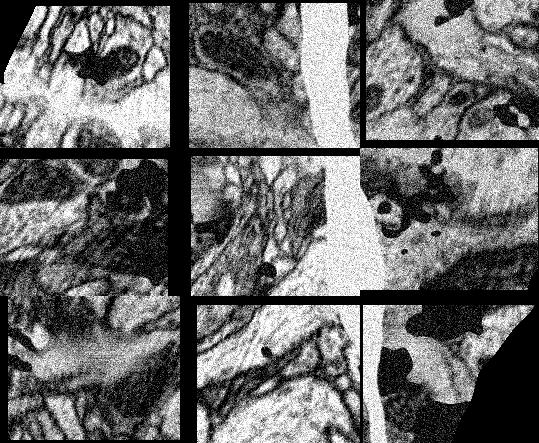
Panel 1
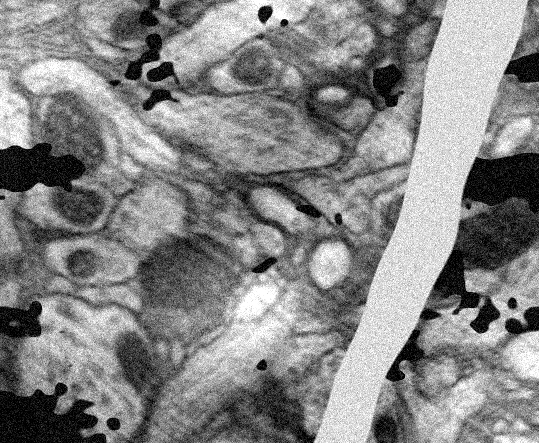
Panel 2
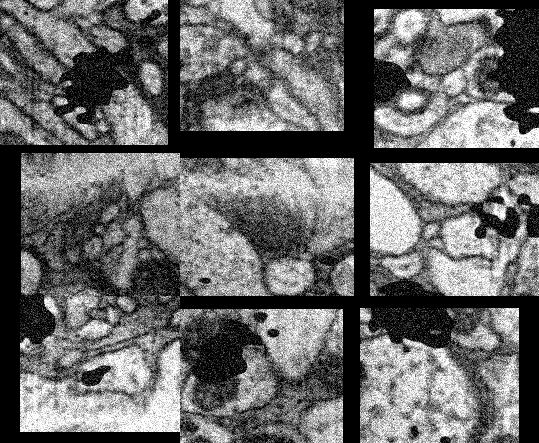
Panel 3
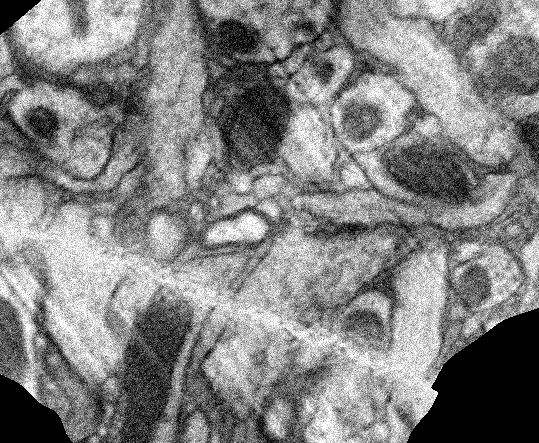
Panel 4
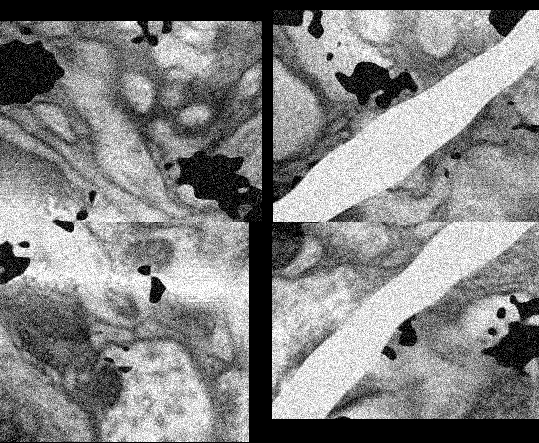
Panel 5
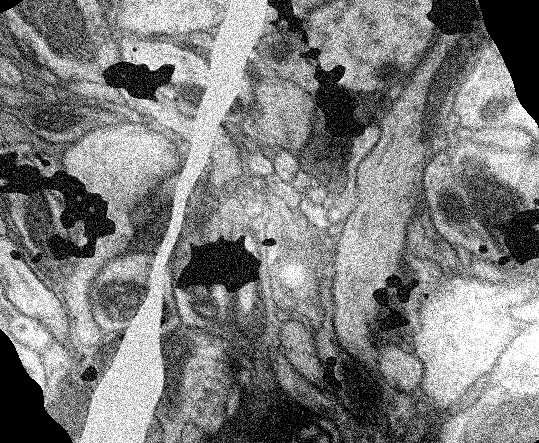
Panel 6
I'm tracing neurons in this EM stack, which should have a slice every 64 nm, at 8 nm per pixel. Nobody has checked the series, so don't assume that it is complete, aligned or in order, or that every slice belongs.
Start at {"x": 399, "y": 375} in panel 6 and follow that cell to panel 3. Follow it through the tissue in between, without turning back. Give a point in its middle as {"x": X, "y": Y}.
{"x": 289, "y": 277}

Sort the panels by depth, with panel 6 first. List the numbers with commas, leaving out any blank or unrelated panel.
6, 1, 4, 2, 5, 3

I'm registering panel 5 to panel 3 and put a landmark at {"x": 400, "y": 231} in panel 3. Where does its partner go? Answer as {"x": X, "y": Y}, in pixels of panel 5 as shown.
{"x": 306, "y": 129}

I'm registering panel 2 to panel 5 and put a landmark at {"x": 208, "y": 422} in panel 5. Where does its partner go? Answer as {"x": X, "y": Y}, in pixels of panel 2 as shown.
{"x": 17, "y": 388}

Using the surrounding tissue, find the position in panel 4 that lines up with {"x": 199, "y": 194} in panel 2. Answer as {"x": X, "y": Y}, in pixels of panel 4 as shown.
{"x": 294, "y": 198}

